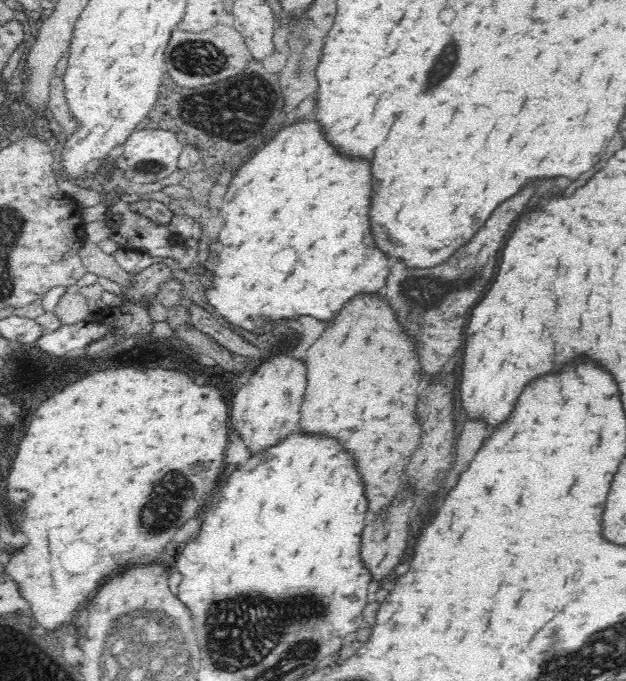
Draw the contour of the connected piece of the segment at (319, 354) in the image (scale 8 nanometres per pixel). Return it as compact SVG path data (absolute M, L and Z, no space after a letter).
M362 296L360 300L354 300L352 304L348 304L348 308L344 308L344 312L340 314L340 320L334 320L328 328L328 332L308 348L306 356L302 359L306 375L306 388L304 398L301 404L299 432L306 436L324 436L324 438L334 438L354 460L356 472L360 474L362 482L364 482L364 494L368 498L368 514L380 514L392 500L394 496L398 496L401 490L401 477L404 468L409 463L413 452L416 450L420 440L420 426L416 422L416 398L418 398L418 382L420 382L420 364L416 364L416 354L412 352L412 344L408 342L406 336L400 336L400 326L396 324L396 316L392 316L392 310L388 308L388 304L384 304L384 300L380 298L372 298L372 296Z

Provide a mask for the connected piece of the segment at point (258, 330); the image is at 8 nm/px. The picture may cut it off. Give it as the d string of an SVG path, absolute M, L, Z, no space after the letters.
M304 122L304 124L296 124L296 126L288 126L288 128L280 130L246 164L238 167L236 175L227 188L222 208L219 208L218 213L224 220L224 228L218 234L218 242L222 244L222 250L216 254L214 270L208 271L206 274L207 287L204 288L204 294L207 303L214 306L214 309L227 320L228 326L233 330L238 328L264 336L264 334L272 332L280 320L294 320L298 316L314 316L318 320L330 322L340 314L344 304L348 304L354 294L376 294L384 288L386 278L390 274L390 264L388 264L386 256L382 256L382 252L376 252L376 248L372 248L372 240L368 240L368 218L366 218L368 168L364 168L364 164L360 164L360 168L356 168L356 164L348 164L348 160L340 160L340 156L336 156L336 152L332 152L332 148L328 148L328 144L324 144L324 140L320 140L320 132L316 132L316 124Z

